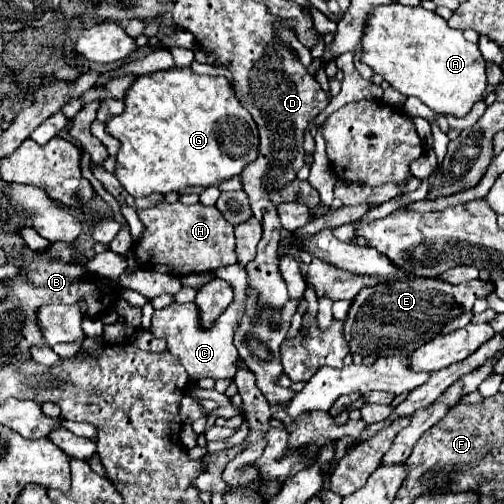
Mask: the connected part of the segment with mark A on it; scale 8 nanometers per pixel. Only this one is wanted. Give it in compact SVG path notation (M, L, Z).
M400 3L394 5L382 5L378 7L366 25L364 37L362 37L362 63L370 65L374 73L380 73L394 89L398 89L402 95L414 95L424 105L428 105L438 115L452 115L452 117L466 117L474 103L482 101L482 95L488 87L488 75L486 75L486 63L476 43L470 43L464 39L464 33L458 29L448 27L448 23L436 15L434 11L426 11L424 7L406 7Z

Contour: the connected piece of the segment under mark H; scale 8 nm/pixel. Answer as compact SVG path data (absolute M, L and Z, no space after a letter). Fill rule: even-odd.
M158 203L152 209L138 213L142 223L146 225L146 231L142 239L138 241L134 253L140 259L144 267L166 267L166 269L154 269L164 271L174 277L182 277L188 273L206 273L216 271L226 265L236 263L234 253L234 229L232 225L222 217L222 213L210 209L206 211L206 205L182 205L176 203Z

